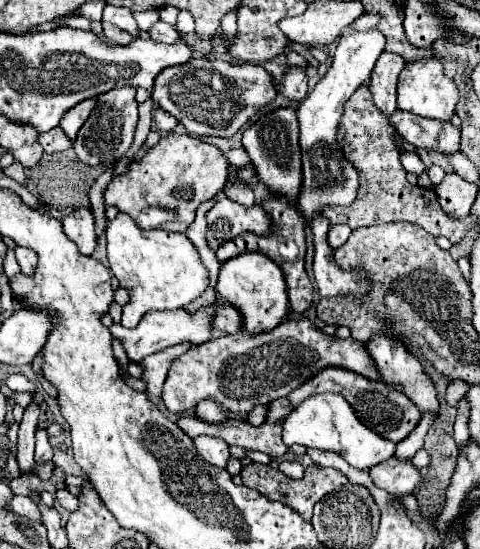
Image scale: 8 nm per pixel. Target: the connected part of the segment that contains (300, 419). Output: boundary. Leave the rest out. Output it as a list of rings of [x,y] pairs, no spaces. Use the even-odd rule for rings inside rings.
[[[320,393],[306,401],[302,401],[284,421],[284,433],[282,433],[284,445],[300,443],[304,447],[316,447],[322,451],[338,453],[348,461],[348,465],[356,469],[370,469],[394,455],[396,443],[380,437],[362,421],[358,421],[354,409],[348,405],[348,401],[342,395],[336,393]]]

